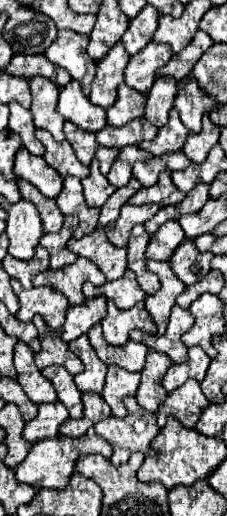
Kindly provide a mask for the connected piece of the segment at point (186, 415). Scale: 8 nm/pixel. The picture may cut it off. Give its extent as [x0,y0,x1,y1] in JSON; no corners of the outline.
[156,380,208,428]

